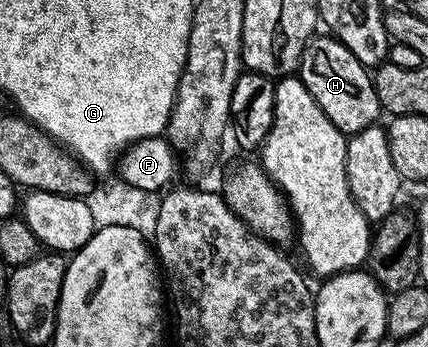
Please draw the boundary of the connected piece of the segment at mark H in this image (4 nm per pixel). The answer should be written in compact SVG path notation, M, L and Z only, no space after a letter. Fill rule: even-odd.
M315 36L304 48L302 63L298 65L296 74L301 78L304 88L312 92L312 100L320 104L324 116L336 124L341 134L347 136L356 132L364 132L364 128L375 125L378 117L383 117L384 111L376 96L376 88L371 71L340 40L333 36Z

